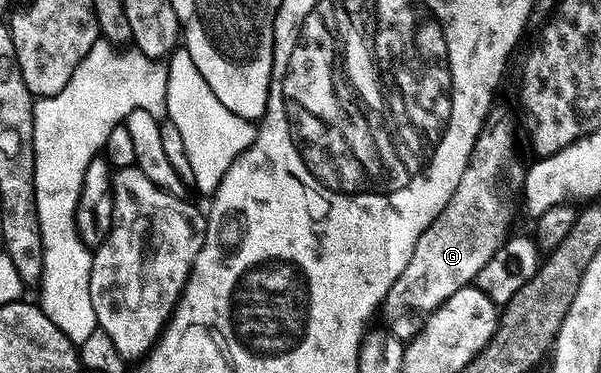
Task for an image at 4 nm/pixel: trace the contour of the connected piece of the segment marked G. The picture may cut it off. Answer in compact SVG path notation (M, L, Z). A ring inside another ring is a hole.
M487 118L483 123L482 131L478 134L478 140L475 141L470 154L468 165L464 169L464 177L460 177L460 185L456 185L456 193L452 193L448 205L439 213L437 219L432 221L432 225L424 229L424 233L416 241L414 252L404 273L396 277L392 289L388 289L384 304L385 310L406 311L409 307L414 311L422 311L421 313L436 310L440 304L448 301L448 297L452 297L452 293L471 286L477 280L480 269L484 269L484 265L497 253L507 238L506 218L510 215L509 207L514 195L516 199L514 178L517 175L519 178L523 174L524 167L523 164L518 164L514 157L514 139L509 121L494 118Z

